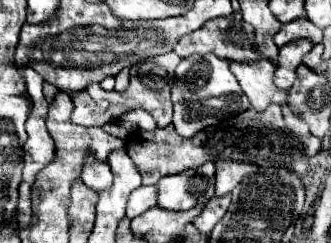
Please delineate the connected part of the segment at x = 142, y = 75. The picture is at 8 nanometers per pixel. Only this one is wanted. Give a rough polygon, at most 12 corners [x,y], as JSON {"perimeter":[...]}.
{"perimeter":[[175,52],[131,66],[123,92],[71,92],[71,122],[105,126],[143,108],[157,126],[173,116]]}

